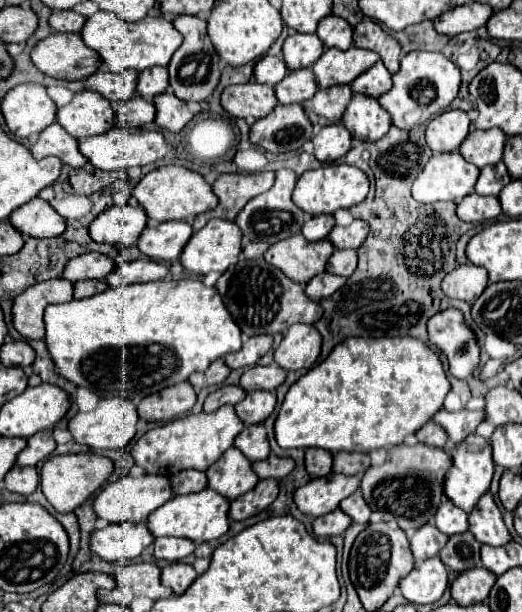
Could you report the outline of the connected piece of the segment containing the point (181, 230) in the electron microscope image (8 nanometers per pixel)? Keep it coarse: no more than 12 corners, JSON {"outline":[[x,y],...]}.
{"outline":[[187,222],[147,226],[137,242],[153,260],[175,260],[191,238]]}

